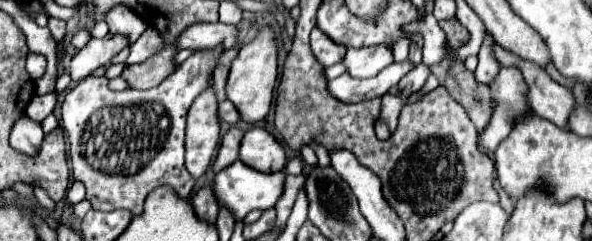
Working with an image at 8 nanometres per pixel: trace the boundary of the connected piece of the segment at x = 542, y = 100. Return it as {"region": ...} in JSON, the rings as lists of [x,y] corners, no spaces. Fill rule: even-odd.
{"region":[[[495,44],[495,56],[501,66],[515,66],[523,72],[525,82],[529,86],[529,104],[537,116],[543,116],[545,120],[551,120],[553,124],[559,124],[559,128],[567,128],[567,116],[571,116],[571,108],[575,108],[575,98],[571,96],[571,90],[557,84],[543,68],[537,64],[531,64],[513,52],[507,52],[499,44]]]}

